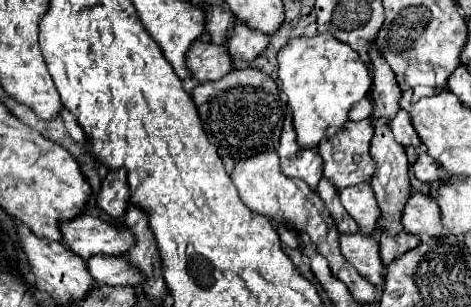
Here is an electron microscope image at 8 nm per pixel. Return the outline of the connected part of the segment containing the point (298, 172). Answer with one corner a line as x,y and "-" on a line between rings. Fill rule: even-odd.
290,118
284,122
284,132
278,146
278,158
284,176
304,180
316,192
318,182
322,180
322,160
318,148
310,148
310,150
298,148

